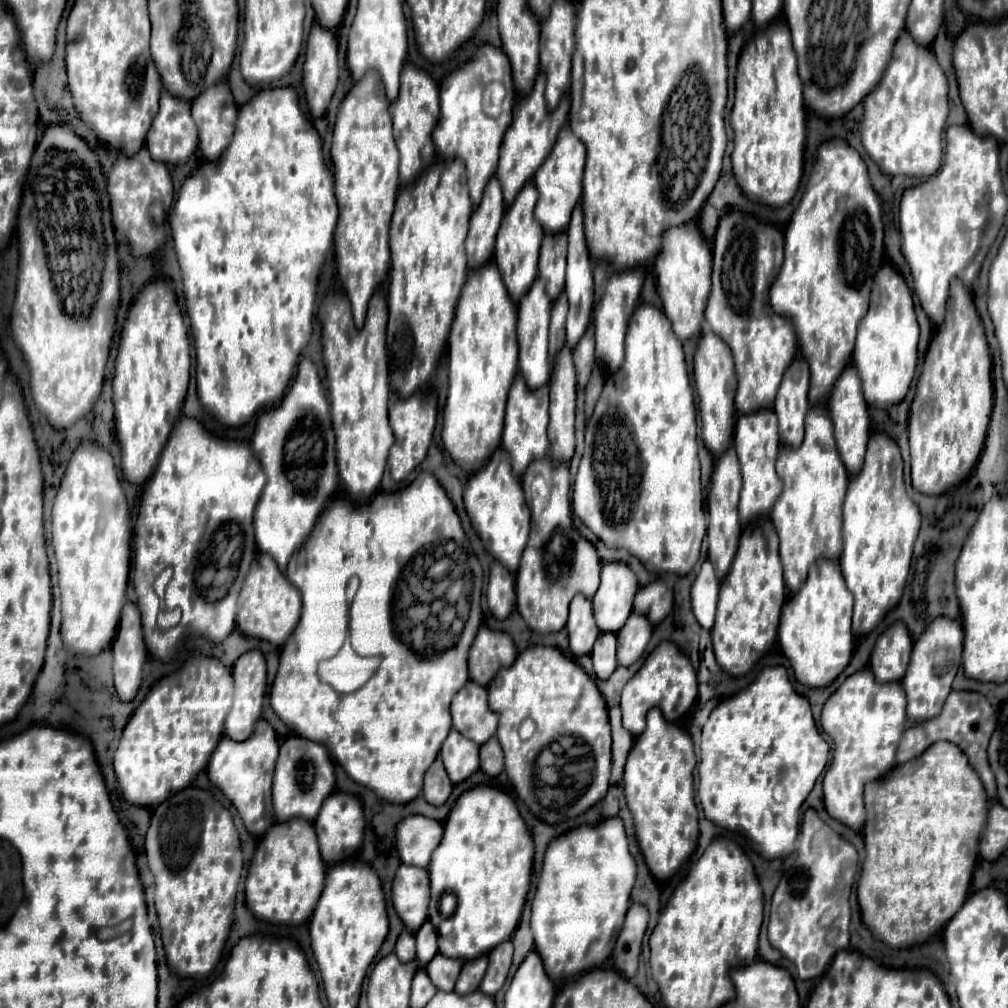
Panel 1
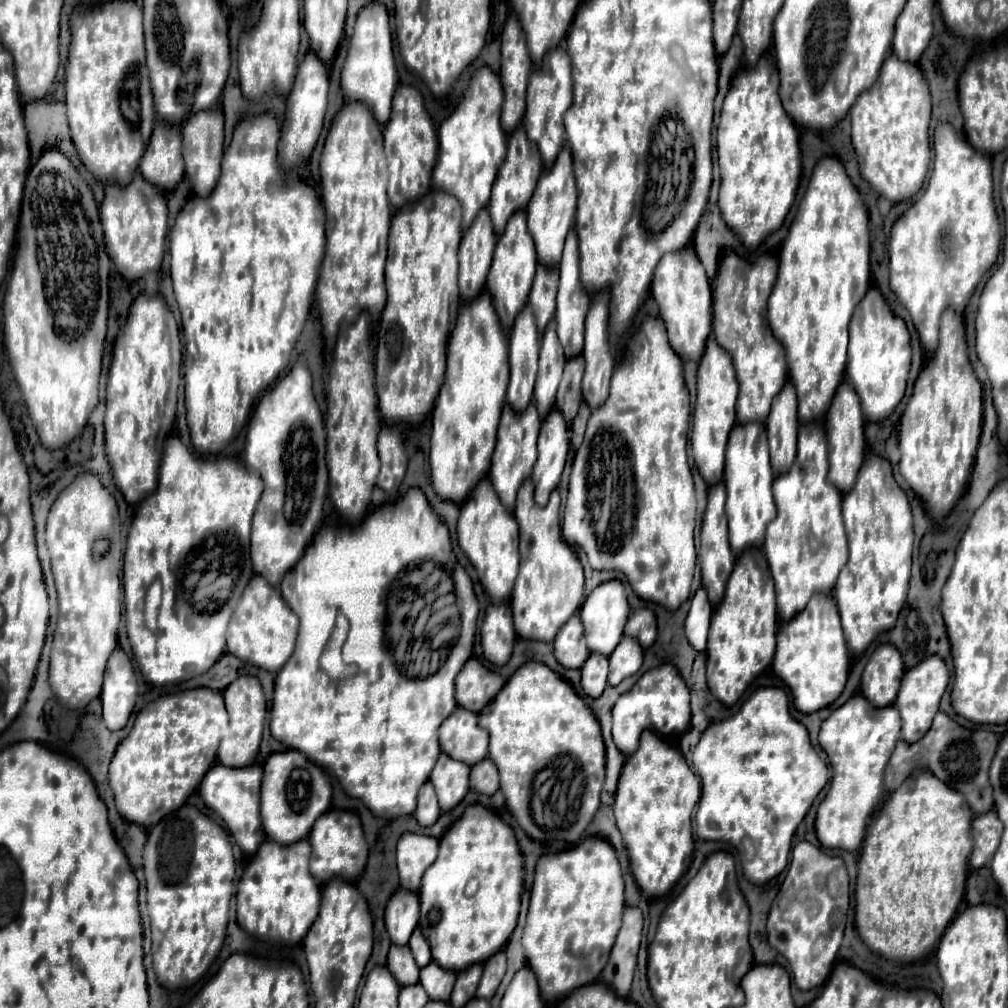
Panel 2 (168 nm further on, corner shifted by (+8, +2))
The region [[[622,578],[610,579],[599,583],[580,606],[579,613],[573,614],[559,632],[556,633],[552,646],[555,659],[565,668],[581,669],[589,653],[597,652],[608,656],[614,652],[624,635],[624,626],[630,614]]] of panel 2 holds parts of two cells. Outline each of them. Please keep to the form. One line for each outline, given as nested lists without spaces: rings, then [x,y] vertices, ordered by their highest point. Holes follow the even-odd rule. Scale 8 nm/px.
[[[622,578],[610,579],[599,583],[582,602],[579,615],[584,626],[584,639],[590,653],[597,652],[609,657],[614,652],[616,644],[621,641],[624,626],[631,611],[625,590]]]
[[[579,613],[573,614],[559,632],[556,633],[554,641],[555,659],[565,668],[581,669],[590,650],[587,648],[586,639],[584,639],[584,626]]]

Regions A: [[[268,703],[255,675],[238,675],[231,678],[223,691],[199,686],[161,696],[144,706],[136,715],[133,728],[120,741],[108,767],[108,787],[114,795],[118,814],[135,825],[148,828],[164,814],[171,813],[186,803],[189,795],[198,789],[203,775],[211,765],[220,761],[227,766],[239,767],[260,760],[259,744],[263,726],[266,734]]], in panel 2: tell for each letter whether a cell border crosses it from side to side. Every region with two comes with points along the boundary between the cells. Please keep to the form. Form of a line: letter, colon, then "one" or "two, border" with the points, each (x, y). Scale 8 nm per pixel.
A: two, border (222, 691), (225, 711), (227, 713), (227, 729), (217, 746), (218, 760)

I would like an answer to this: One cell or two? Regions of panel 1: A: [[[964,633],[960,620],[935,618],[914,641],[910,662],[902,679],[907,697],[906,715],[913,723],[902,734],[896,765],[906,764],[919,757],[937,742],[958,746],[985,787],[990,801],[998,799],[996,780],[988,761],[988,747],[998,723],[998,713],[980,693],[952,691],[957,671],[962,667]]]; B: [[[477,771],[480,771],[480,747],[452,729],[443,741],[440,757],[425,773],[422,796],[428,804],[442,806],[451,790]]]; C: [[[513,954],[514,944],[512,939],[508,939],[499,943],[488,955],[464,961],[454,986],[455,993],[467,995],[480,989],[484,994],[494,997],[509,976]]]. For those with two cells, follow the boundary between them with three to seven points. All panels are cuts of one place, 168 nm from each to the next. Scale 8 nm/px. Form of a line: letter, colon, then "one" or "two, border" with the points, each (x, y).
A: two, border (951, 690), (939, 712), (934, 717), (913, 724)
B: two, border (440, 756), (446, 775), (454, 786)
C: two, border (488, 955), (487, 967), (479, 983), (480, 988)

